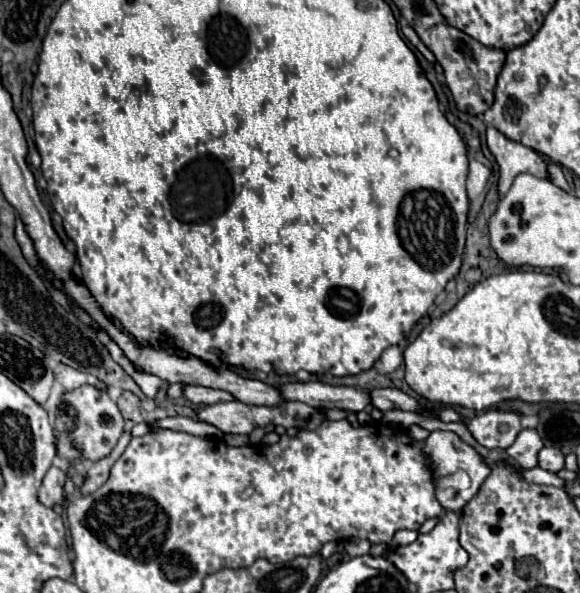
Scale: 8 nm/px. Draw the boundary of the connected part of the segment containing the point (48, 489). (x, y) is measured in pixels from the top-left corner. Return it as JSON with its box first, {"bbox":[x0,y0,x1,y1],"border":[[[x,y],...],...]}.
{"bbox":[38,466,66,508],"border":[[[52,466],[44,480],[42,480],[42,486],[40,486],[40,492],[38,492],[38,500],[52,508],[56,504],[64,504],[64,482],[66,482],[66,474],[62,470],[58,470],[56,466]]]}

